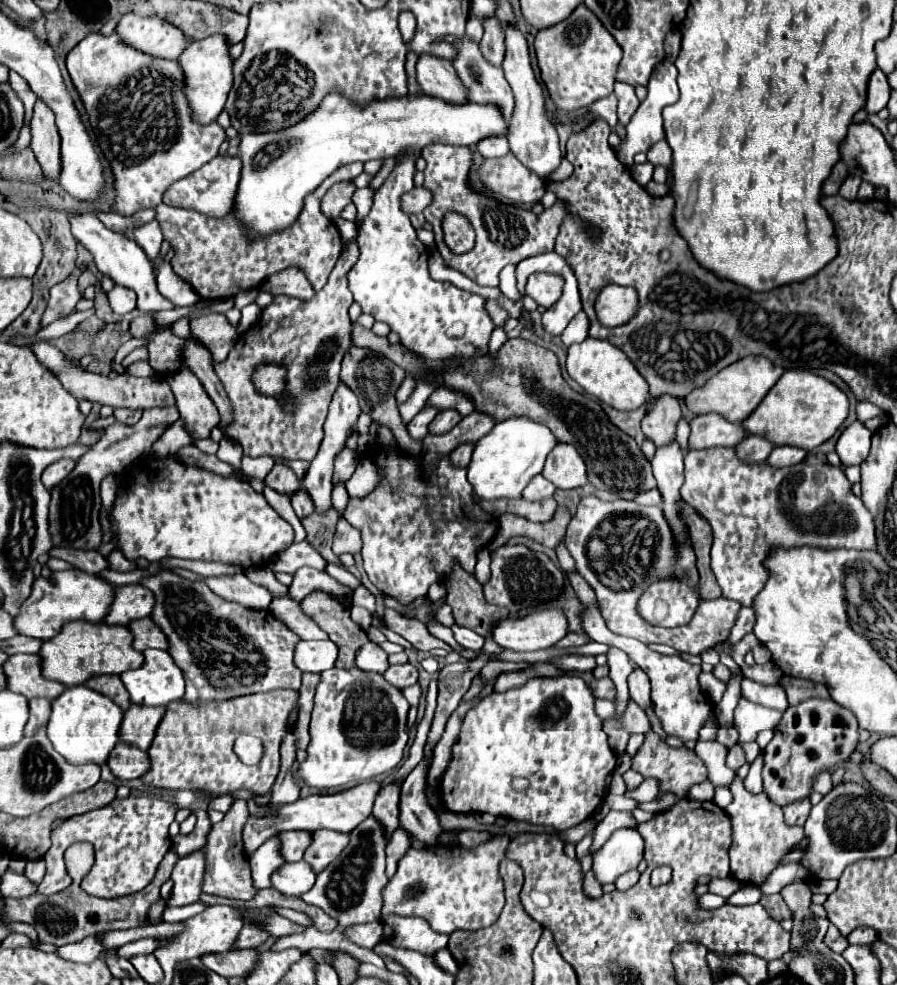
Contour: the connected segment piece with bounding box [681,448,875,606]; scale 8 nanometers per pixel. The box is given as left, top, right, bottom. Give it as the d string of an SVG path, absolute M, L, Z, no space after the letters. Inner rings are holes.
M707 448L707 450L689 450L685 454L685 484L681 486L681 498L691 504L703 518L707 518L707 522L713 528L713 548L711 548L711 568L717 576L717 582L723 590L723 596L735 602L741 602L741 606L751 606L755 596L763 590L763 586L767 584L767 578L771 576L767 572L765 560L769 558L769 554L775 548L799 548L799 546L813 546L813 548L823 548L823 550L837 550L837 548L855 548L855 550L871 550L875 548L875 526L873 526L873 518L871 514L867 514L867 508L863 506L863 502L851 492L851 482L847 480L847 476L843 474L843 470L829 470L829 472L817 472L817 474L805 474L805 460L797 466L789 466L789 468L769 468L765 462L761 464L745 464L735 460L735 452L733 448Z

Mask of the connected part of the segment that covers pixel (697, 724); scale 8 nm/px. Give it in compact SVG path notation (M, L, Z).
M595 606L584 607L582 615L582 626L585 632L595 640L595 642L606 644L609 646L617 646L623 652L627 652L627 656L649 676L651 680L651 700L653 700L653 710L657 714L657 718L661 720L661 726L665 730L667 736L677 736L683 742L687 740L697 740L699 730L705 726L705 722L713 716L715 712L715 704L711 702L709 696L705 696L701 692L699 686L699 674L701 674L701 666L689 664L685 660L681 660L679 656L663 656L657 654L653 650L649 650L643 642L633 640L633 638L623 638L623 636L615 636L602 618L599 609Z

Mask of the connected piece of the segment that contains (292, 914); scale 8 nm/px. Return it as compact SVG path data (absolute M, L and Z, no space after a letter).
M273 906L273 909L279 915L281 915L299 925L306 926L306 927L309 927L312 925L312 921L311 921L310 917L304 913L297 912L297 911L294 911L294 910L291 910L288 908L278 907L278 906Z

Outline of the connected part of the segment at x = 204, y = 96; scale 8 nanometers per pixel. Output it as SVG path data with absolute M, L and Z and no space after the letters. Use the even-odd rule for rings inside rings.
M213 34L203 40L189 42L189 46L183 50L183 54L177 62L183 72L183 84L185 84L183 94L187 98L193 122L201 124L201 126L213 122L221 114L227 94L233 86L233 74L231 74L233 58L229 56L227 40L221 34Z

